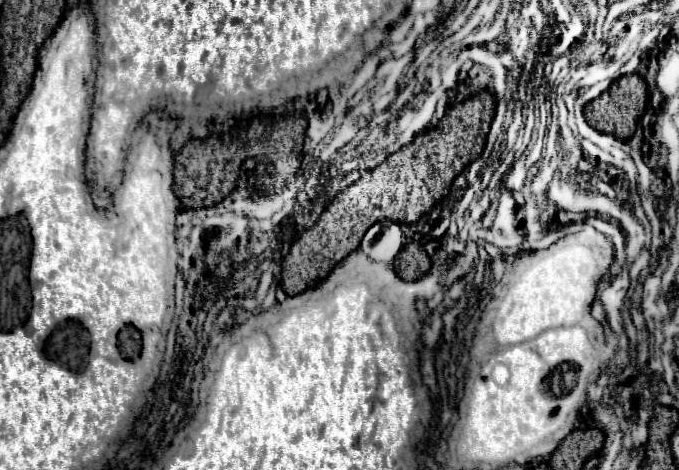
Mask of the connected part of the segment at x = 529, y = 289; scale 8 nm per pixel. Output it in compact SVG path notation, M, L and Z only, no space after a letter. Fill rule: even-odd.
M594 227L580 233L566 235L552 243L548 249L526 253L514 263L512 279L506 295L502 297L494 321L492 337L498 345L516 345L538 337L546 329L578 325L590 313L596 287L612 263L614 247L610 239Z

